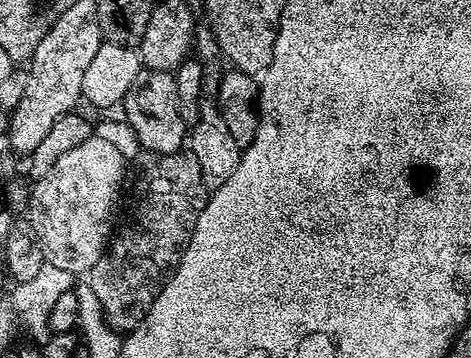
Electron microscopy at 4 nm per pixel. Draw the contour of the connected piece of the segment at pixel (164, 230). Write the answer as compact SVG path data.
M190 150L174 154L141 151L136 160L136 201L132 220L115 229L102 258L86 273L86 282L115 332L133 332L180 265L194 226L210 195L202 182L202 166Z

